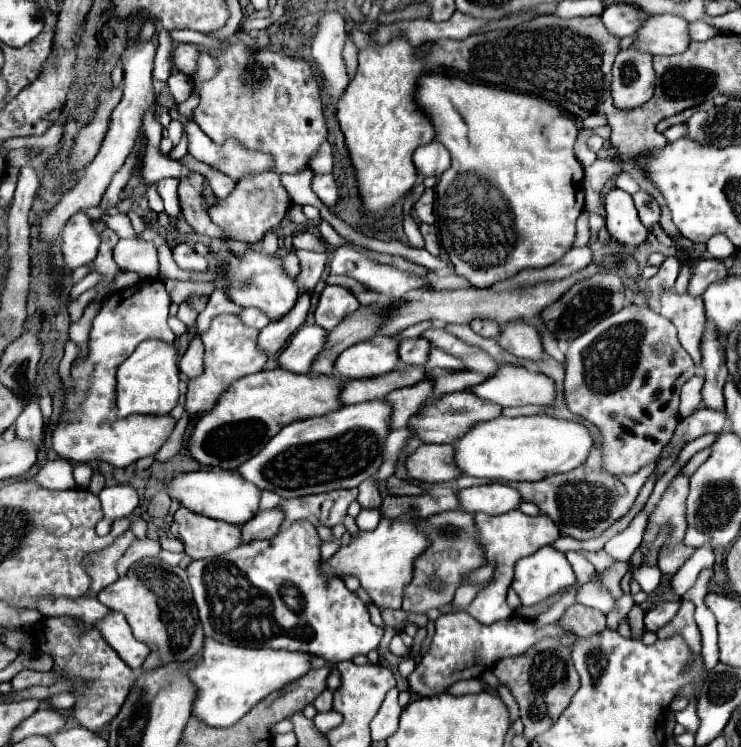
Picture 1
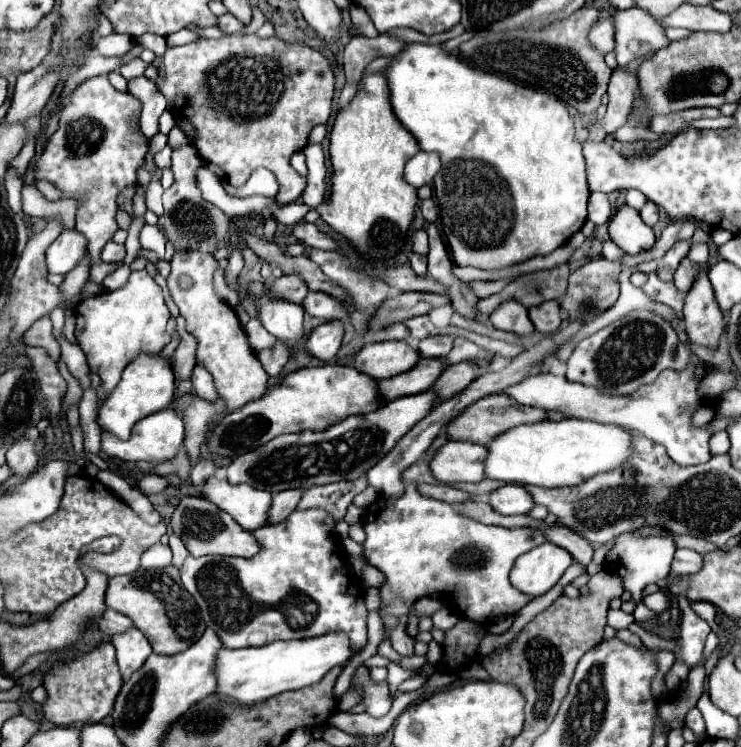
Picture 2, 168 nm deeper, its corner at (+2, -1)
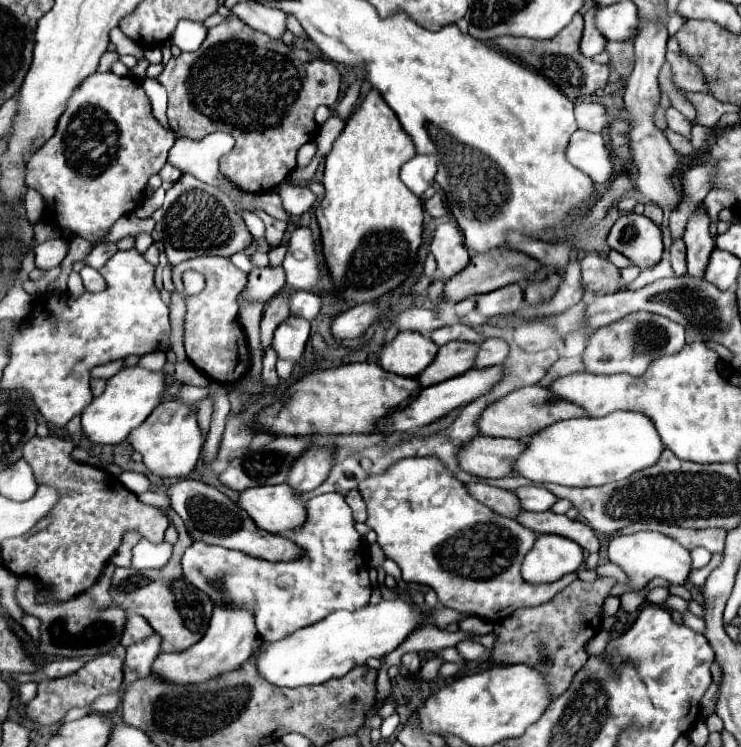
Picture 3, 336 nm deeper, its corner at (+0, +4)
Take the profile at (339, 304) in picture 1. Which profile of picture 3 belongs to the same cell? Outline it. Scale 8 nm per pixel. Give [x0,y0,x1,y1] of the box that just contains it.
[289,291,321,321]

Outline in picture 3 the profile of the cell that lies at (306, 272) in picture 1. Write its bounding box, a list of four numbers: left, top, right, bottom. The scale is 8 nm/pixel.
[261,291,293,349]

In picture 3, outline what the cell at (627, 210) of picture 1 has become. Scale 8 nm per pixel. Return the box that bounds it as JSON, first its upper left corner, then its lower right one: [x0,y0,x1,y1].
[607,215,663,269]

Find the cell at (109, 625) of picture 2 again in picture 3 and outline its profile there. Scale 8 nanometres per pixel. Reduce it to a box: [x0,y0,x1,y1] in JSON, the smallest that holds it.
[121,615,153,647]

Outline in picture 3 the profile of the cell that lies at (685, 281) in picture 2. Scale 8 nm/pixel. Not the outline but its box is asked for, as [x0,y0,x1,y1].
[671,241,687,277]

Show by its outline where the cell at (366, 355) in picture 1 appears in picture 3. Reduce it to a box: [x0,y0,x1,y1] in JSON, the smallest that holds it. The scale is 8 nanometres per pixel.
[377,331,437,377]

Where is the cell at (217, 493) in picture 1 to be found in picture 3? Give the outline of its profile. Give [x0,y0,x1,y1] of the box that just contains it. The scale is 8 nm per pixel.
[239,483,305,533]

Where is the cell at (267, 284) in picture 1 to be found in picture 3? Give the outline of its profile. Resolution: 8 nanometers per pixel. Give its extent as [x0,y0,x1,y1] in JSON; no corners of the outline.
[273,315,309,363]

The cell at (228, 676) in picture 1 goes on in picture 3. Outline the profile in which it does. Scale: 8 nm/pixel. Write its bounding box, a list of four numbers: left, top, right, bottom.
[253,599,425,687]

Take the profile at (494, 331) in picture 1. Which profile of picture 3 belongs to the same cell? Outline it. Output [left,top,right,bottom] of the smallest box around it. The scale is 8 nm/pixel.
[431,221,469,281]

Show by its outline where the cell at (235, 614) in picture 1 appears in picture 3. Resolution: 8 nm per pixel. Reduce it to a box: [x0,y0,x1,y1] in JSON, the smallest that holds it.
[183,493,371,641]

